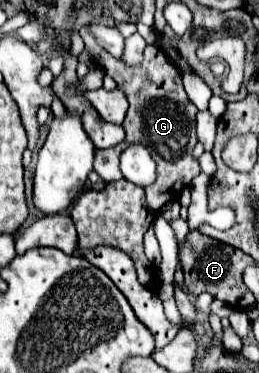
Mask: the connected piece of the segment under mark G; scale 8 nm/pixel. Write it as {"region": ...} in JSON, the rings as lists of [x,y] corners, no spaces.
{"region":[[[81,27],[81,37],[85,45],[91,49],[89,55],[95,61],[95,65],[103,67],[103,71],[117,81],[117,87],[129,99],[129,111],[123,121],[123,127],[127,129],[125,141],[113,149],[95,149],[93,169],[101,175],[101,179],[105,179],[105,159],[117,159],[117,153],[129,147],[129,143],[145,143],[145,147],[149,147],[153,161],[157,163],[157,179],[145,189],[147,203],[153,211],[159,211],[165,203],[173,201],[179,195],[179,191],[191,183],[195,175],[199,175],[199,163],[193,159],[193,147],[197,143],[197,107],[187,99],[187,93],[181,83],[181,71],[177,71],[177,67],[171,65],[171,61],[165,57],[159,45],[147,45],[145,61],[141,67],[127,67],[121,59],[115,59],[103,47],[99,47],[87,27]]]}

